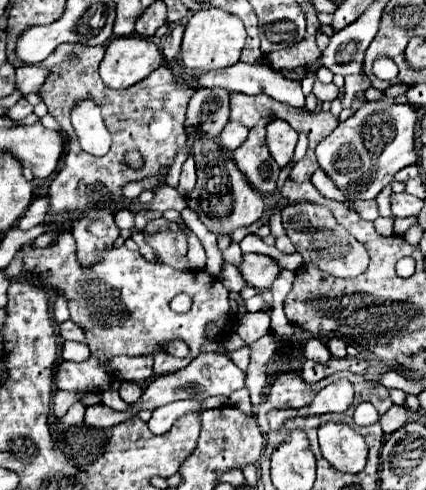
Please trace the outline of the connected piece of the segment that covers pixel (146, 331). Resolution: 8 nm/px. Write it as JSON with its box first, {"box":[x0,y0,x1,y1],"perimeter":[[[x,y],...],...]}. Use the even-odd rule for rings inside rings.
{"box":[21,233,229,391],"perimeter":[[[69,233],[61,235],[57,243],[47,249],[33,249],[31,243],[21,245],[23,269],[21,275],[35,275],[39,283],[61,293],[69,303],[71,321],[85,331],[91,357],[85,363],[62,361],[55,369],[55,387],[63,391],[107,391],[115,381],[111,373],[111,359],[117,355],[145,355],[159,353],[159,347],[169,339],[183,339],[191,353],[197,357],[201,345],[209,341],[205,337],[205,325],[215,321],[219,331],[229,323],[223,317],[229,313],[229,291],[219,279],[199,273],[179,273],[167,265],[153,265],[143,259],[141,253],[133,253],[127,247],[113,247],[105,253],[101,263],[83,269],[77,261],[75,239]],[[187,293],[193,297],[189,313],[171,311],[169,303],[175,295]]]}

